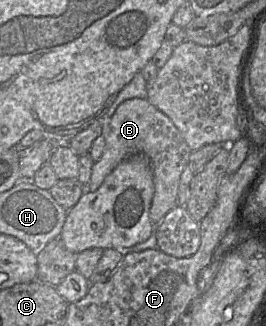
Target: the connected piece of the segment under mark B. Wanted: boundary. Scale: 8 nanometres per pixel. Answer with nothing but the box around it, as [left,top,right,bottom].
[85,98,191,225]

